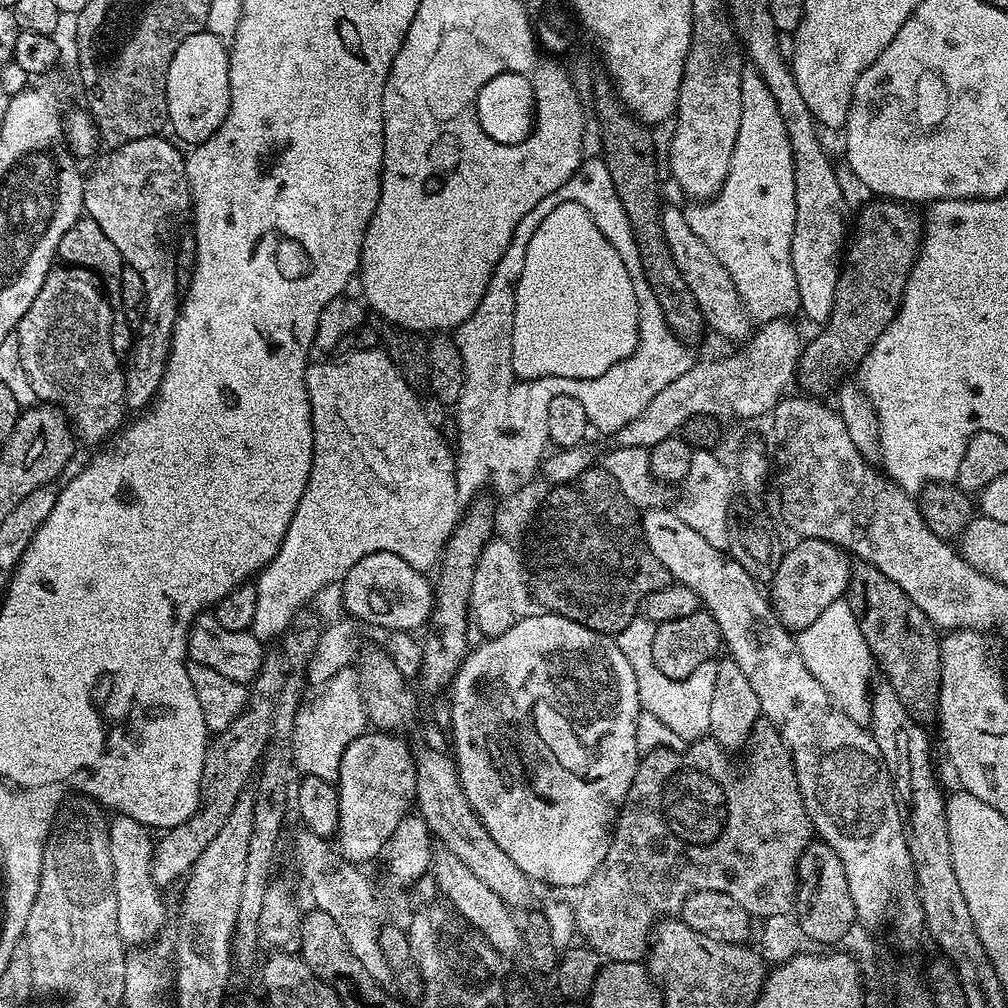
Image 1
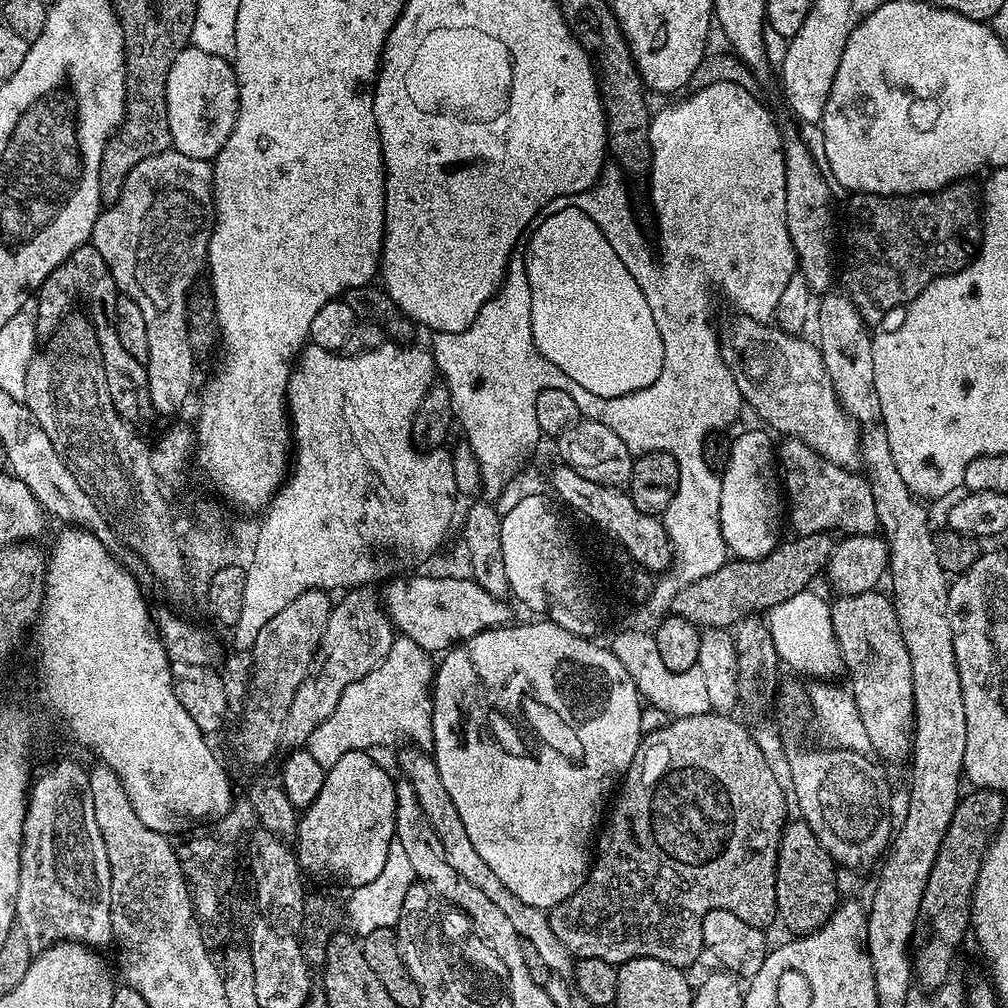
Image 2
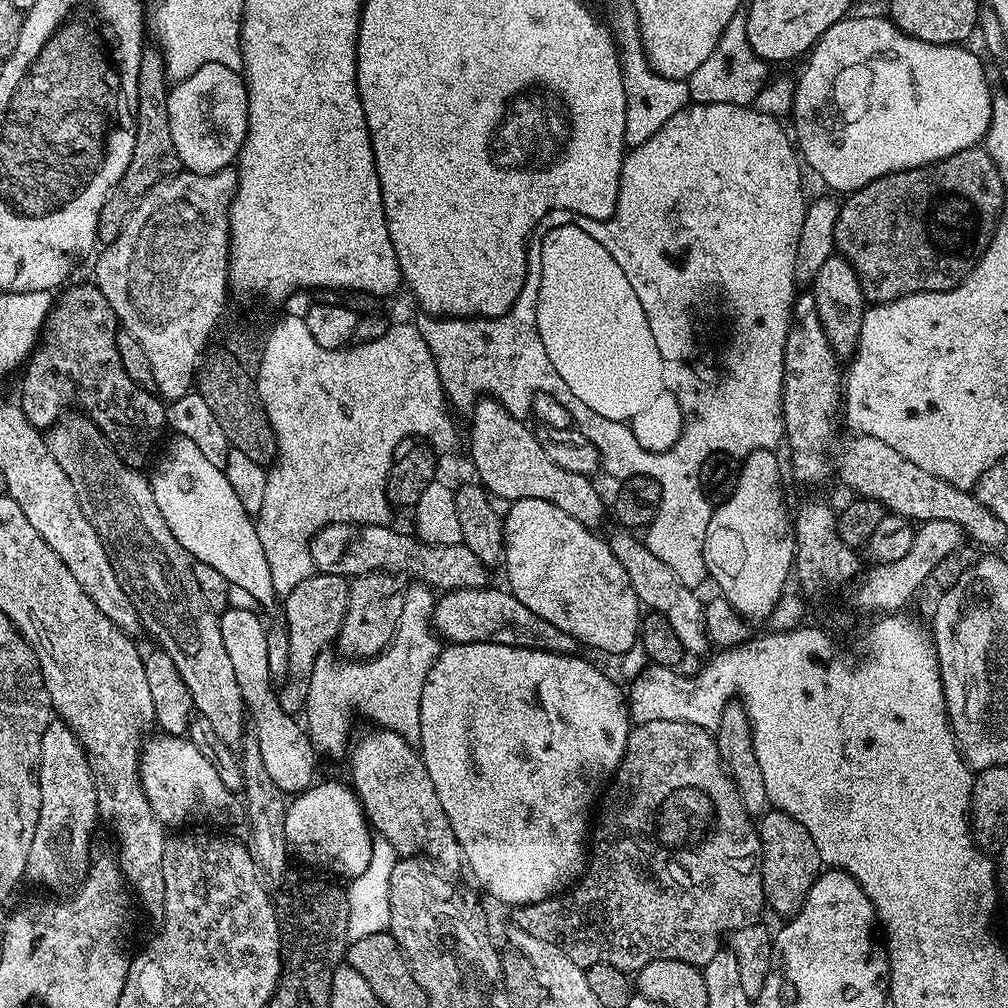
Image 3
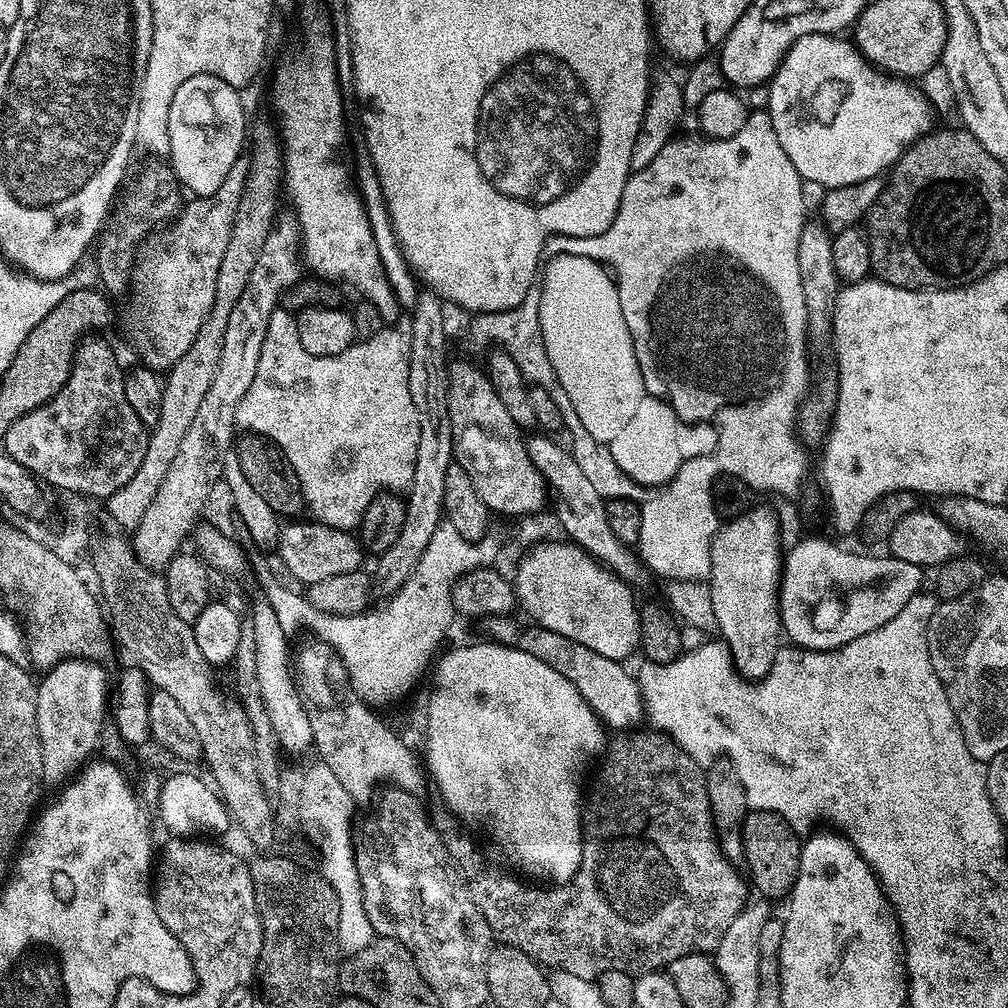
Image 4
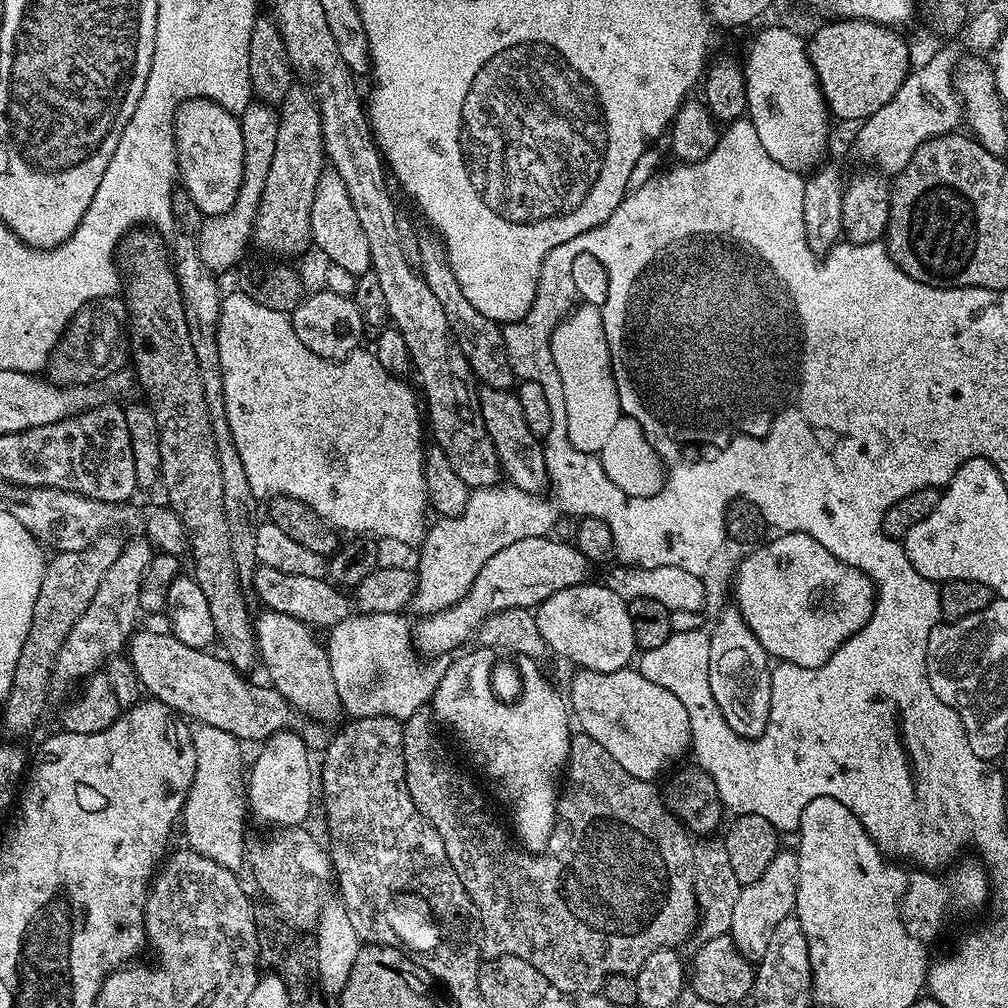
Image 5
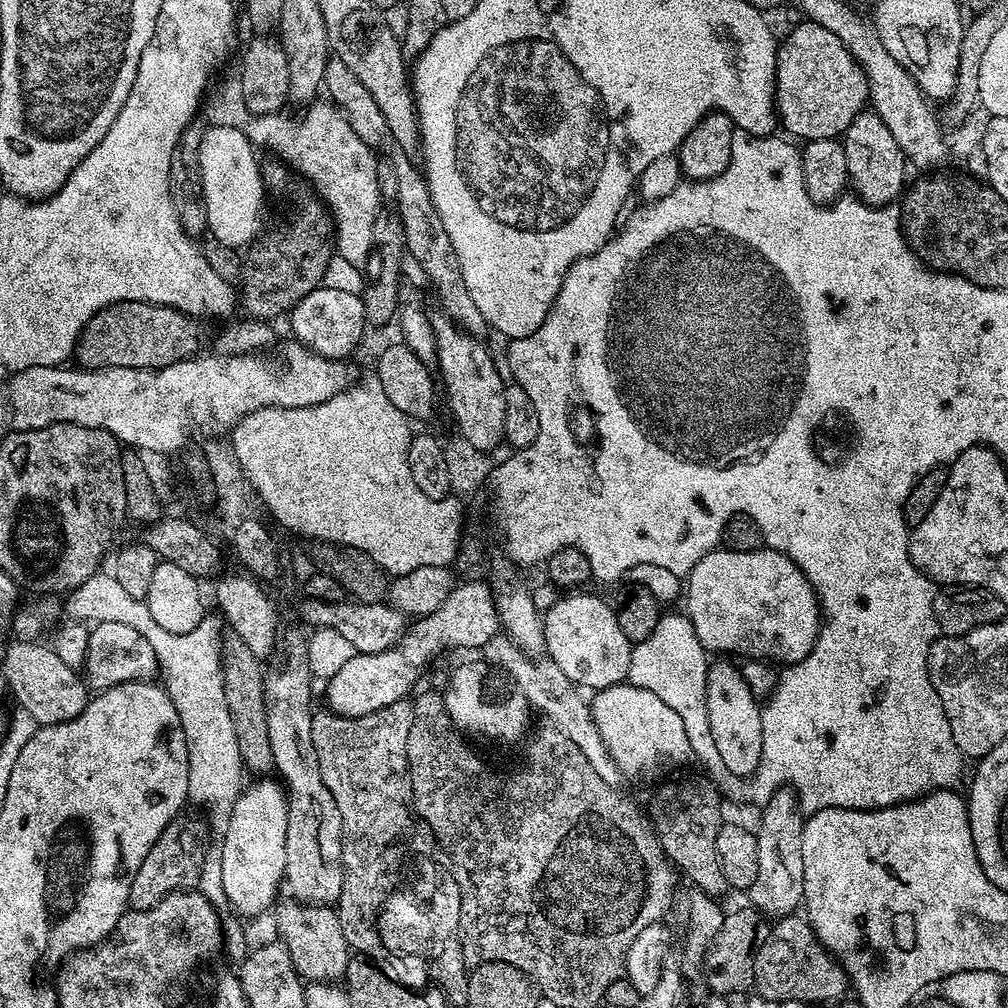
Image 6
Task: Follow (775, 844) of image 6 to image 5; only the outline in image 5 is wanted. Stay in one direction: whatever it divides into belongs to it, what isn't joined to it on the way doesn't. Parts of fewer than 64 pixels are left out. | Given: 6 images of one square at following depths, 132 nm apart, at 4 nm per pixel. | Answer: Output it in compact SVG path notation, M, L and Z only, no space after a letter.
M781 850L774 858L770 858L770 866L766 866L762 878L743 885L738 902L735 903L730 935L738 950L748 960L759 962L766 954L768 936L774 934L774 926L778 926L782 918L793 915L798 894L799 869L795 851Z

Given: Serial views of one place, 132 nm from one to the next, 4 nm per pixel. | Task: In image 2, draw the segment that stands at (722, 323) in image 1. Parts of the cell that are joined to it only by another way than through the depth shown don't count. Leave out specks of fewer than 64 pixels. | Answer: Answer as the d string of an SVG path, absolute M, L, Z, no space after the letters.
M749 316L733 317L718 339L720 353L730 374L734 374L741 401L747 407L749 404L773 433L785 432L785 437L801 440L822 458L855 469L860 464L860 432L838 402L838 394L834 394L834 382L826 374L826 362L822 362L819 347L813 341L811 344L803 340L803 335L777 330Z

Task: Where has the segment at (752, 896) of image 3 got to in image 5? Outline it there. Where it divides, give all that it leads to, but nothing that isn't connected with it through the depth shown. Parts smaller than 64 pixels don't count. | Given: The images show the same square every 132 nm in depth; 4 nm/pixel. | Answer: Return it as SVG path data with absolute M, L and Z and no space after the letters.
M425 706L415 710L408 720L403 721L403 725L402 750L404 751L404 769L406 770L406 790L410 790L410 798L416 809L432 823L434 830L438 830L438 834L446 846L446 858L450 858L450 866L454 866L462 886L468 891L468 897L474 902L476 915L480 921L482 952L485 957L517 956L526 962L530 962L530 966L534 966L534 970L538 970L538 974L545 976L549 985L557 993L587 994L600 992L607 976L613 976L619 972L635 973L644 964L645 958L654 954L654 950L676 948L687 936L691 937L695 933L698 921L698 905L693 869L694 840L688 829L668 809L668 805L664 803L661 789L659 787L655 788L654 785L656 784L652 780L643 780L628 773L606 752L605 747L600 746L598 742L588 737L583 731L577 731L570 742L566 775L563 777L562 791L558 796L559 823L562 828L572 833L569 834L568 840L562 841L560 845L557 843L555 847L545 851L543 855L537 858L527 850L521 850L519 847L516 847L517 849L511 848L508 845L507 834L498 825L488 824L488 808L484 805L484 796L476 789L475 782L466 773L459 772L452 765L452 756L444 749L444 744L440 741L439 734L436 733L438 724L434 719L431 707Z

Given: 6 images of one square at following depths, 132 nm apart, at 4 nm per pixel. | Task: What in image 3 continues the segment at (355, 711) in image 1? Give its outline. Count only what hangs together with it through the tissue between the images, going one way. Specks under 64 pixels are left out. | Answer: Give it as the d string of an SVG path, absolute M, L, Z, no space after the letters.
M423 582L413 583L413 588L409 587L404 594L404 605L402 606L402 618L400 619L399 626L396 627L396 637L392 640L392 643L380 653L379 656L371 657L363 662L344 662L348 664L339 664L334 657L331 656L331 651L325 650L321 652L320 656L314 662L312 667L312 673L308 679L308 698L304 701L304 707L302 709L302 720L306 725L306 731L308 737L312 740L312 746L316 749L317 753L321 757L324 756L340 756L349 751L350 739L348 740L348 731L351 730L352 724L348 721L348 715L352 712L352 704L365 716L368 720L373 720L377 729L385 732L393 732L398 734L407 744L413 746L419 745L420 743L420 699L422 698L422 686L426 686L426 674L430 674L430 670L434 666L434 662L440 657L440 650L442 647L442 640L439 635L433 629L433 605L434 605L434 592L429 585Z

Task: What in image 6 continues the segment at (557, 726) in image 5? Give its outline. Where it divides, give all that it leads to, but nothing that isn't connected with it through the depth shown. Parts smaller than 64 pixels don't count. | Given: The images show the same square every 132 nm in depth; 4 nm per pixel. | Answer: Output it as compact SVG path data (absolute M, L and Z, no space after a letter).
M477 658L469 664L460 664L453 670L452 677L448 680L448 688L443 689L444 709L452 719L453 725L469 737L481 736L484 740L501 740L504 744L512 744L520 739L523 741L529 731L529 709L527 707L524 707L525 709L507 708L504 704L491 704L484 697L484 668L486 669L485 661Z

